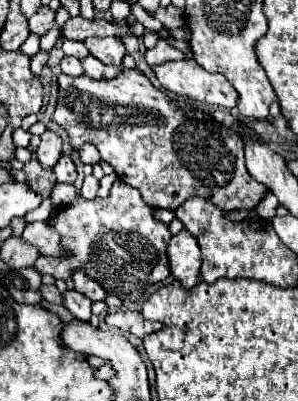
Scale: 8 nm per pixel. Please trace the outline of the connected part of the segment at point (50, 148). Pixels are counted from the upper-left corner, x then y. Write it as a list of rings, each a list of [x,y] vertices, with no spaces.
[[[46,131],[42,135],[40,147],[36,149],[36,157],[38,157],[40,165],[44,169],[52,169],[58,163],[58,159],[60,159],[60,149],[62,149],[62,139],[56,133]]]

